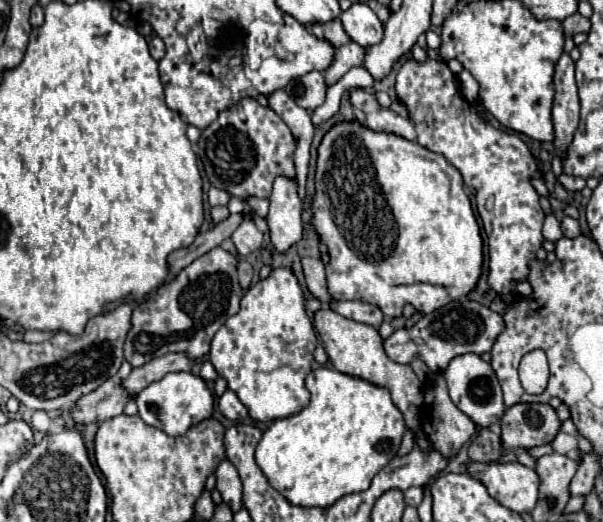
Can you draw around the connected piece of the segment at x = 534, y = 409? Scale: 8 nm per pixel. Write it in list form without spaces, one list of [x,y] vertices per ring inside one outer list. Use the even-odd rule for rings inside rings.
[[[515,404],[501,418],[503,448],[533,448],[549,444],[561,428],[555,410],[549,404]]]

